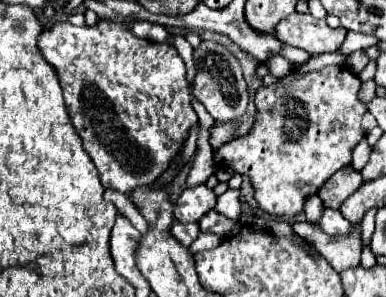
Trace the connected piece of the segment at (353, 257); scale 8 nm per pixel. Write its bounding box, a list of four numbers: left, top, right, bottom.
[293,221,361,271]

